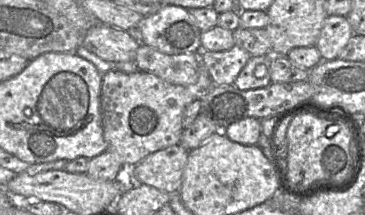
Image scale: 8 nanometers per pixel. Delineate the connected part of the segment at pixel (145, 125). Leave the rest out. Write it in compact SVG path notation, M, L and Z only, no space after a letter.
M115 70L102 74L101 113L107 150L120 158L124 169L129 169L149 154L179 144L183 112L196 98L194 90L170 84L149 72Z

